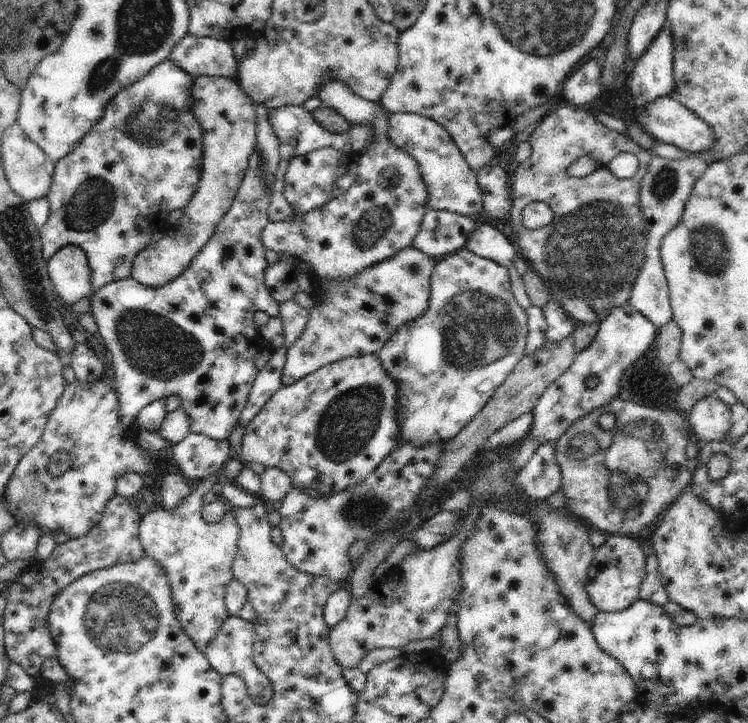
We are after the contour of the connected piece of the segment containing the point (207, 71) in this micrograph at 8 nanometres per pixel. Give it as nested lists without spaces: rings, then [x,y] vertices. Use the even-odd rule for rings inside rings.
[[[186,33],[175,44],[169,58],[194,78],[200,75],[224,76],[239,84],[236,78],[239,60],[233,55],[233,47],[230,40],[219,41]]]

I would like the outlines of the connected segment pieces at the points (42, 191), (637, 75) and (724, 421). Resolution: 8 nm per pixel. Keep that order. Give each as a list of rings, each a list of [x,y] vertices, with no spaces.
[[[16,123],[3,132],[1,157],[6,178],[18,196],[21,196],[28,203],[31,200],[47,196],[51,187],[55,164],[35,142],[26,136],[26,133]]]
[[[664,25],[637,60],[628,80],[628,95],[636,109],[674,92],[674,49],[672,31]]]
[[[708,395],[700,399],[690,411],[688,418],[689,426],[691,428],[691,438],[695,443],[702,440],[702,442],[723,441],[732,428],[731,408],[724,404],[723,400],[717,399],[714,395]]]

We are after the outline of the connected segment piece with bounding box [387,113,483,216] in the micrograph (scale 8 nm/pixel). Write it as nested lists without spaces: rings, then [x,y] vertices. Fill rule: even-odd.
[[[391,113],[387,133],[396,146],[416,159],[429,194],[428,209],[444,209],[464,216],[483,212],[477,172],[470,168],[450,134],[434,119],[416,113]]]

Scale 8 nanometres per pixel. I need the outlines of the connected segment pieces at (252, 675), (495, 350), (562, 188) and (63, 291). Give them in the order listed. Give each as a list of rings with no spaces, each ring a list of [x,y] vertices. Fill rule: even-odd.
[[[229,615],[218,630],[217,635],[206,645],[204,656],[222,676],[236,675],[244,680],[250,698],[259,705],[265,705],[273,695],[273,684],[268,682],[263,672],[254,662],[254,637],[256,627],[238,616]]]
[[[462,247],[437,261],[430,277],[430,284],[431,293],[427,311],[415,321],[399,326],[392,338],[388,339],[377,353],[374,353],[380,359],[380,364],[383,364],[386,374],[391,377],[397,386],[399,401],[397,402],[396,418],[400,420],[401,432],[398,447],[408,443],[425,447],[434,443],[447,443],[450,439],[453,439],[484,408],[486,402],[492,398],[496,389],[505,381],[505,378],[523,357],[523,350],[529,333],[528,317],[511,291],[510,271],[493,260],[478,256],[466,247]]]
[[[564,102],[555,105],[531,131],[527,141],[532,153],[516,168],[511,186],[513,205],[510,220],[512,230],[518,236],[521,256],[528,264],[532,264],[536,274],[548,286],[549,292],[558,299],[576,324],[600,324],[615,308],[624,305],[630,298],[641,262],[646,256],[639,190],[653,154],[641,149],[627,134],[608,129],[590,111]],[[620,152],[631,152],[638,157],[640,166],[632,178],[619,179],[608,170],[608,161]],[[582,157],[593,158],[599,167],[593,174],[580,178],[568,176],[568,167]],[[536,200],[546,202],[554,212],[554,217],[543,227],[528,229],[523,225],[521,212],[525,206]]]
[[[66,245],[58,250],[48,260],[47,271],[61,303],[72,306],[92,295],[91,268],[78,245]]]

